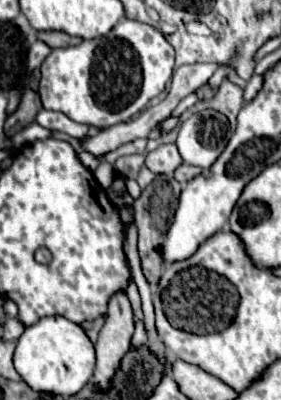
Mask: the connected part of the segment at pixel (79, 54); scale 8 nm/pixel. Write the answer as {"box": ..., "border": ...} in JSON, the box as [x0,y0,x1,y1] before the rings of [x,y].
{"box":[38,19,174,129],"border":[[[122,19],[106,37],[82,41],[80,45],[74,47],[52,49],[40,69],[42,79],[38,93],[46,109],[60,111],[78,123],[106,129],[116,123],[128,121],[136,113],[144,111],[148,101],[164,91],[166,83],[172,77],[172,67],[174,67],[174,47],[156,27],[134,19]]]}

